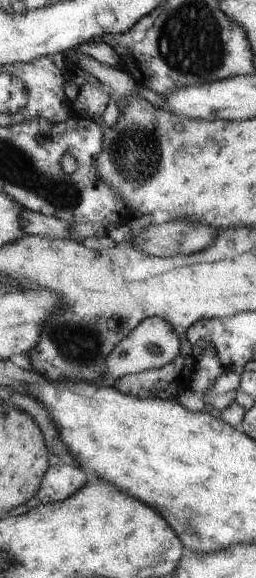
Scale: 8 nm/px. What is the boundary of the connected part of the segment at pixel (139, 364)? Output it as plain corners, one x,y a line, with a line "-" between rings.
143,319
126,337
120,340
105,358
106,378
109,385
114,385
122,375
135,375
138,372
155,370
169,364
180,351
180,339
174,328
165,319

